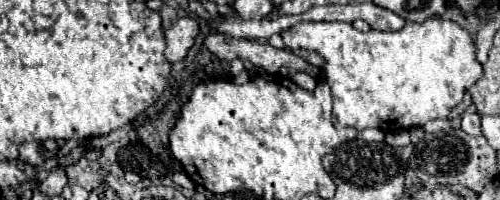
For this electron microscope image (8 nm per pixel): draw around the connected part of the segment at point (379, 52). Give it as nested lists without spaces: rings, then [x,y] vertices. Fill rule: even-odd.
[[[441,17],[423,23],[407,21],[399,31],[357,31],[351,23],[299,23],[293,31],[281,35],[289,49],[315,51],[325,59],[325,83],[333,95],[335,127],[355,127],[357,131],[375,127],[383,133],[395,133],[411,127],[421,127],[431,119],[445,119],[455,105],[461,103],[465,91],[479,79],[481,65],[475,59],[475,45],[471,35],[457,23]]]

